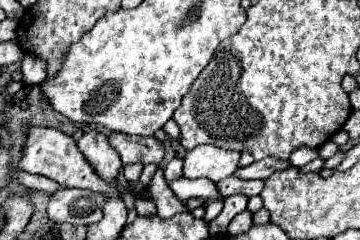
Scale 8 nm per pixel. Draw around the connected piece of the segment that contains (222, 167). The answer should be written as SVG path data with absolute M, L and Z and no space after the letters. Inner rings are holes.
M199 145L193 151L187 151L183 161L183 177L187 179L211 179L211 181L223 181L235 173L239 167L239 153L237 151L225 151L215 145Z

